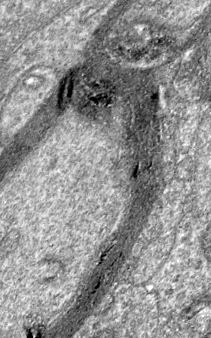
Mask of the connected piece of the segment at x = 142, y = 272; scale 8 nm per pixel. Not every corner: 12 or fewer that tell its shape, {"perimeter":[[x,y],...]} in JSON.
{"perimeter":[[174,234],[148,243],[128,281],[146,284],[167,258]]}

